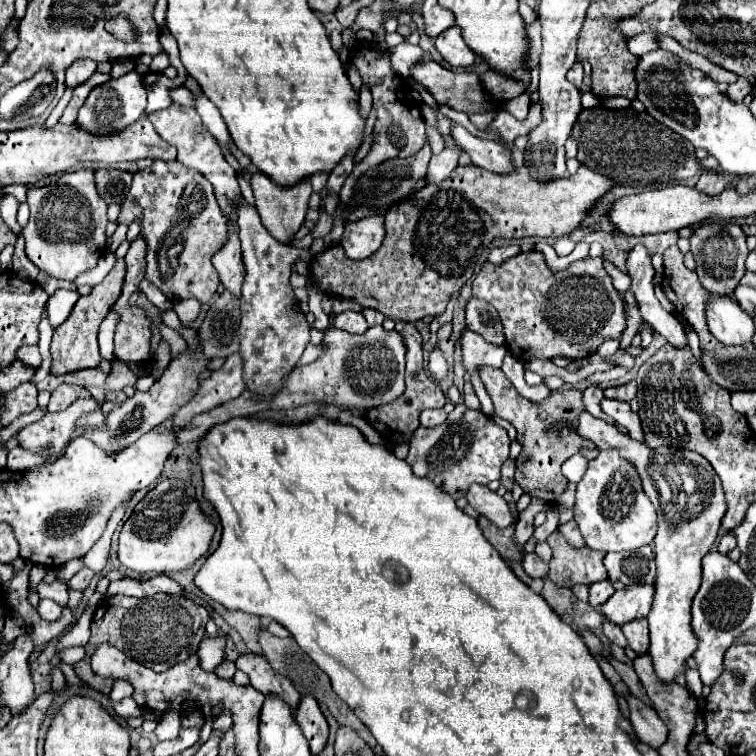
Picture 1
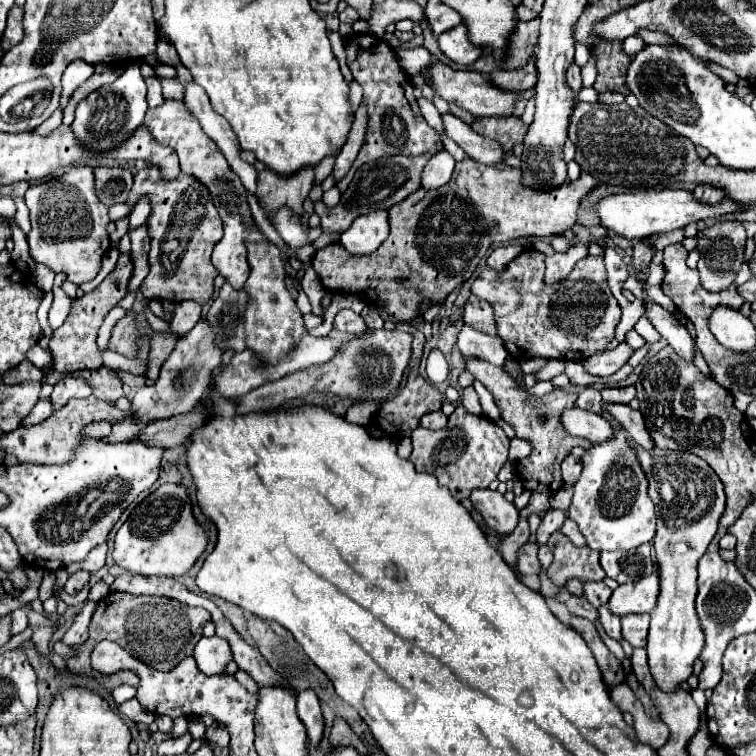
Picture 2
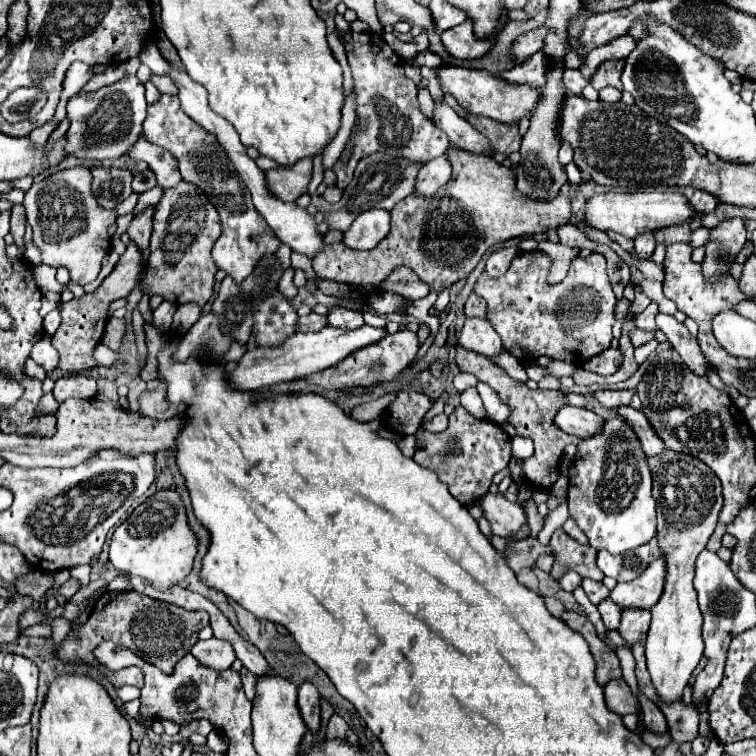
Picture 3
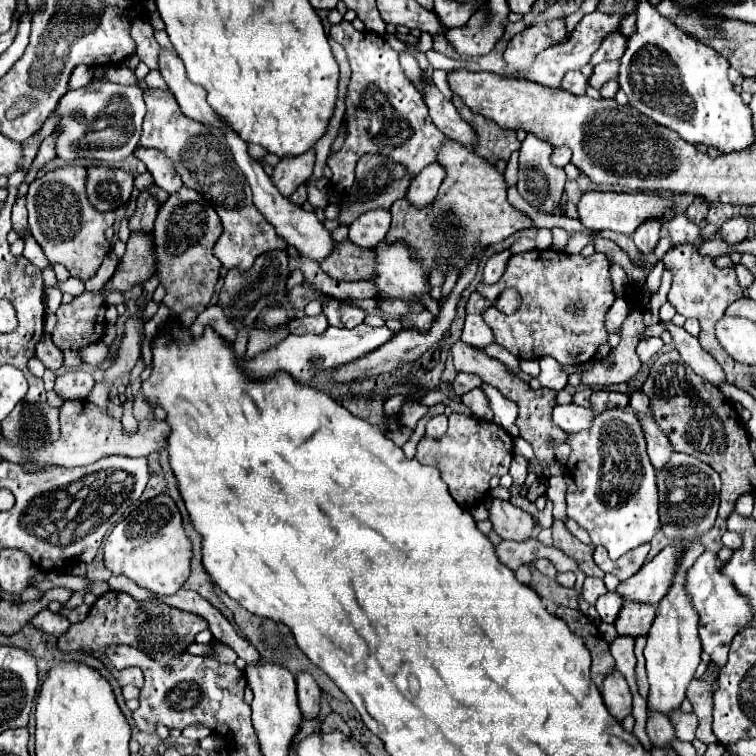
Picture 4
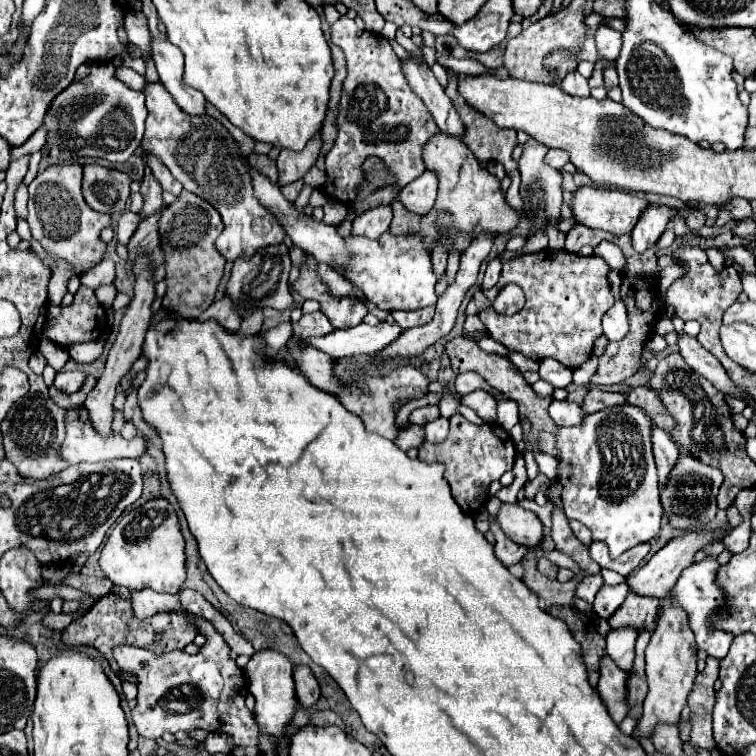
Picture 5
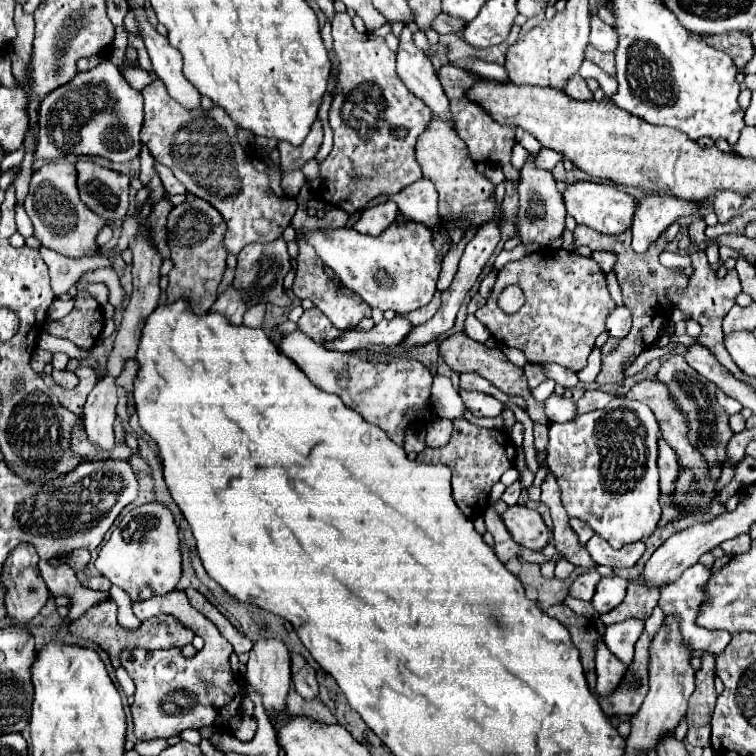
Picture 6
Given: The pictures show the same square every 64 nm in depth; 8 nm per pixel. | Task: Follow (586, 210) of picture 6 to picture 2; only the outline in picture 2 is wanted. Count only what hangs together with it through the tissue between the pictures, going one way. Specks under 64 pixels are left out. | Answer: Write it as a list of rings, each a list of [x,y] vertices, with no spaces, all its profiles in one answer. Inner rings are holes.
[[[649,188],[636,193],[626,192],[618,194],[618,196],[606,196],[604,200],[598,202],[598,216],[600,216],[602,226],[618,232],[620,236],[624,236],[628,240],[640,240],[640,238],[648,238],[652,234],[672,232],[676,228],[688,226],[690,222],[698,222],[698,220],[706,220],[706,218],[720,218],[724,214],[734,214],[740,210],[746,210],[746,206],[738,204],[730,198],[720,200],[720,204],[706,204],[706,202],[698,202],[692,192],[682,190],[682,188],[662,190]]]

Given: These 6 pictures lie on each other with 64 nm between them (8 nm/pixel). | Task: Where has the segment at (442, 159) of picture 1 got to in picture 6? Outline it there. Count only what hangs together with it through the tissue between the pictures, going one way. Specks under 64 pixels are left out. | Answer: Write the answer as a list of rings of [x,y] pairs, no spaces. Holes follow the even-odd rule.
[[[420,178],[418,182],[388,198],[396,202],[402,214],[414,222],[426,224],[428,228],[434,228],[438,224],[438,194],[428,178]]]

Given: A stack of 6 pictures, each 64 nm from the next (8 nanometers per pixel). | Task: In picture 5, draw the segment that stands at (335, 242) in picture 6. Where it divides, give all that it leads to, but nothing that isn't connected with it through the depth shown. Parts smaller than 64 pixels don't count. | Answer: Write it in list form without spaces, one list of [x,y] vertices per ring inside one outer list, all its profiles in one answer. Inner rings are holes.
[[[246,160],[246,166],[248,166],[248,172],[252,176],[252,186],[254,186],[254,194],[256,194],[258,202],[278,218],[278,222],[282,224],[282,228],[284,228],[286,236],[292,240],[292,244],[298,246],[304,254],[314,256],[318,262],[326,262],[326,264],[332,264],[332,266],[344,266],[346,268],[346,278],[366,294],[366,300],[374,302],[380,310],[386,310],[386,312],[392,312],[392,310],[418,310],[418,308],[436,304],[436,294],[434,294],[436,274],[432,272],[430,254],[426,252],[420,236],[412,236],[412,234],[410,236],[394,236],[394,234],[386,232],[378,240],[364,240],[364,236],[362,238],[356,238],[356,236],[342,238],[334,226],[328,226],[324,222],[316,222],[312,216],[306,216],[306,214],[300,216],[296,206],[290,204],[282,196],[282,192],[280,192],[280,188],[276,184],[272,184],[264,174],[260,174],[254,166],[250,166],[248,160]]]

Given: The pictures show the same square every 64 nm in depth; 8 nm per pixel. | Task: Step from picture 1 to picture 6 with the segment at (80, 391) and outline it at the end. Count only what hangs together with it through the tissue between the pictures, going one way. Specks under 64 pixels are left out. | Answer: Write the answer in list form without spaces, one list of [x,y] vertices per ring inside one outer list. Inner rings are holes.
[[[54,370],[54,372],[52,372],[52,378],[54,378],[54,382],[56,382],[58,386],[62,386],[62,388],[66,388],[66,390],[72,390],[72,388],[78,386],[78,376],[76,376],[74,372],[68,372],[68,370],[62,370],[62,372]]]

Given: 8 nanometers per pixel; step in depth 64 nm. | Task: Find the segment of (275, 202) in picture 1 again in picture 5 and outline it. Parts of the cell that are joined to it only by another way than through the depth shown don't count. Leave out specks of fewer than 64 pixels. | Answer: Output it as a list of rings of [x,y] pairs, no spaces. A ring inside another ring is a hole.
[[[316,134],[304,150],[300,152],[292,152],[292,150],[280,150],[280,156],[276,160],[278,166],[278,186],[286,186],[292,184],[300,178],[304,178],[304,174],[316,164],[318,152],[320,152],[320,134]]]

